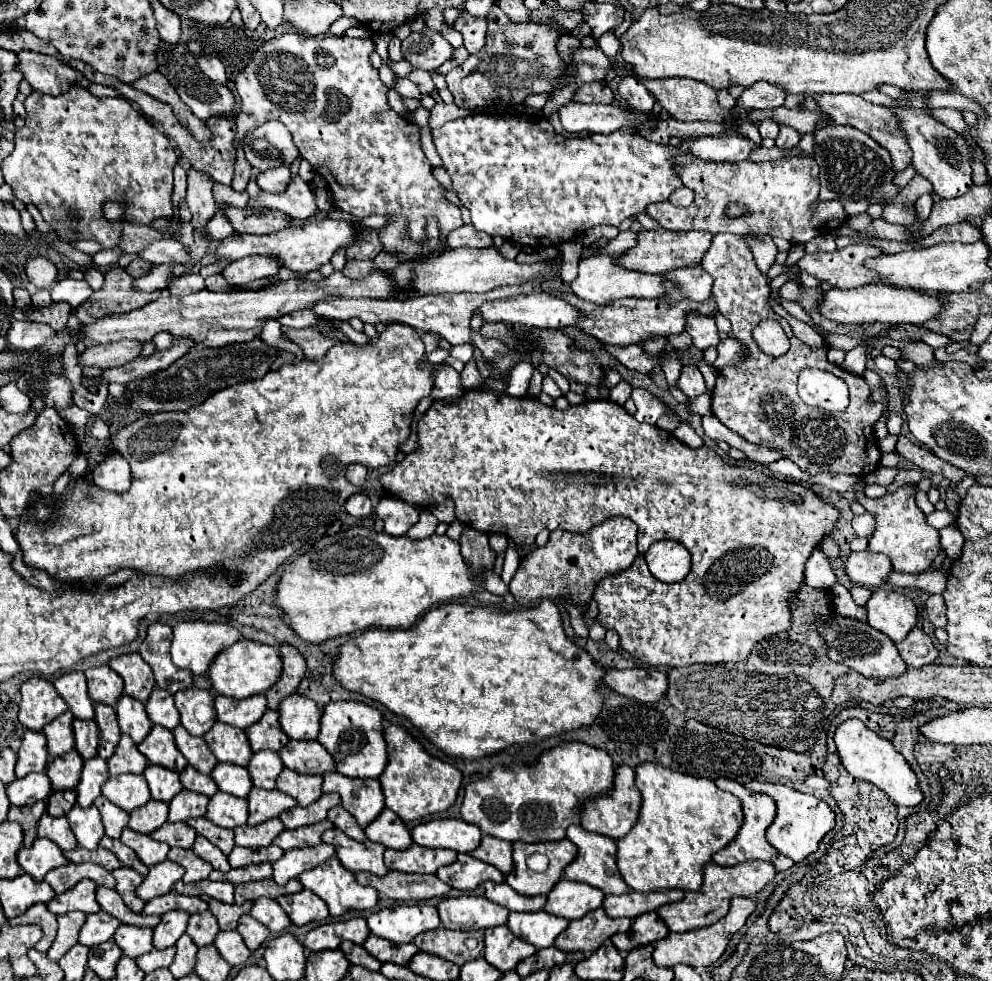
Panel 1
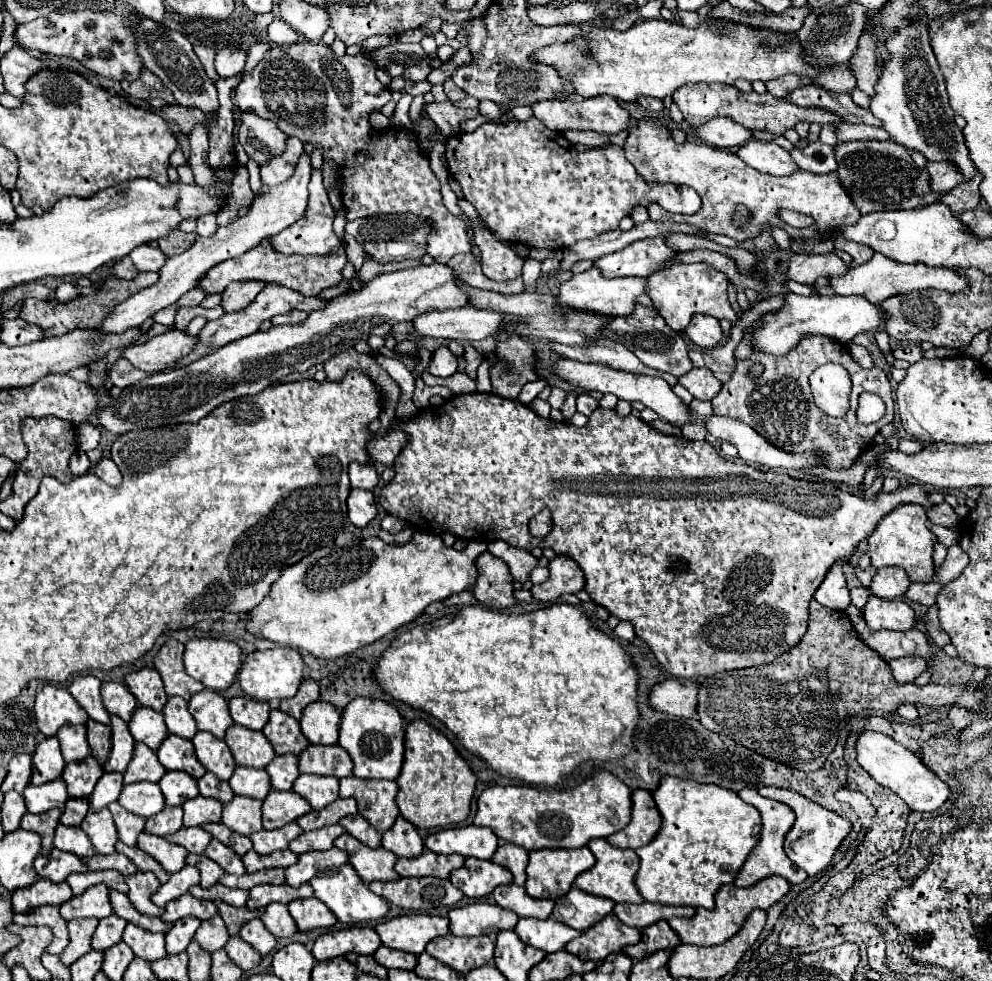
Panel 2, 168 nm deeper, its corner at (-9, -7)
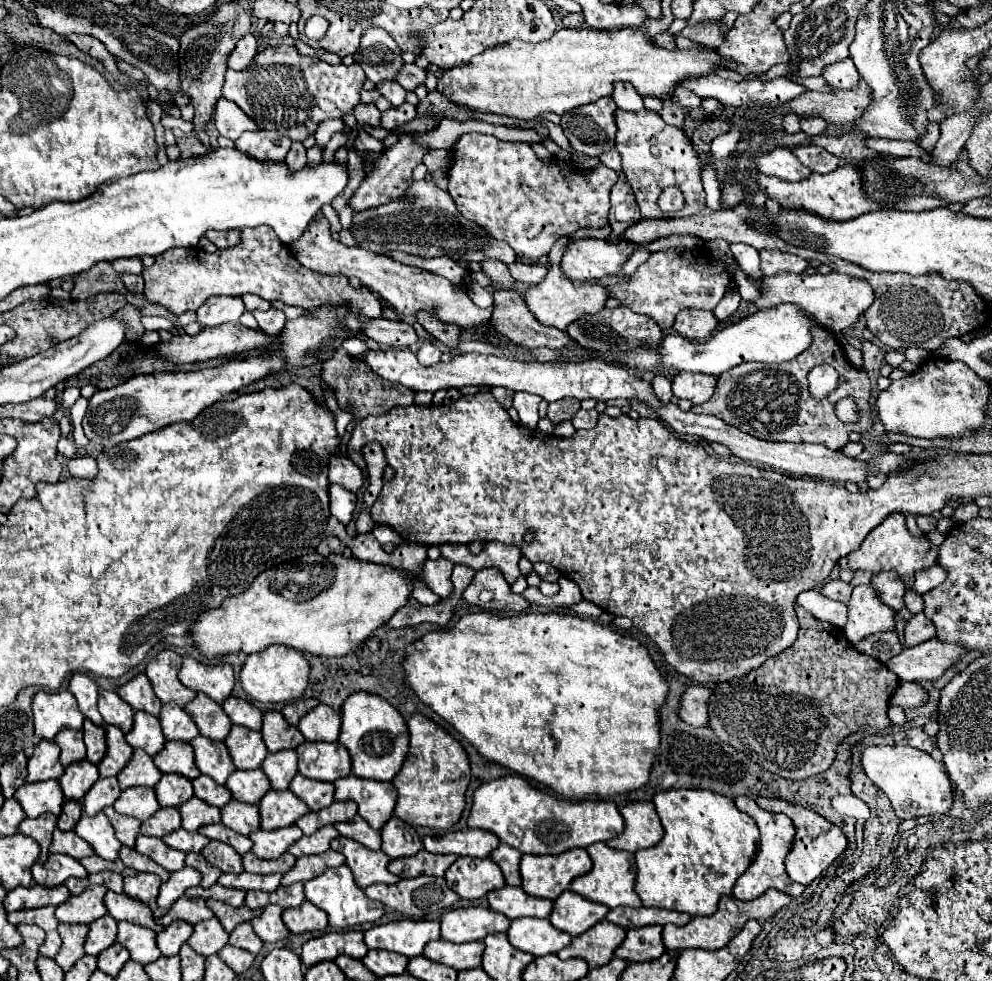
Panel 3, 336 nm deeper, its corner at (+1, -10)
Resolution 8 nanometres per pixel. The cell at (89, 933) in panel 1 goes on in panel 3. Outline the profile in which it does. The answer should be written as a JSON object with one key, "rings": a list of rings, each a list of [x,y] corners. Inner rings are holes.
{"rings":[[[106,914],[90,924],[90,934],[86,938],[86,954],[98,956],[114,942],[116,942],[116,920],[112,920],[112,916]]]}

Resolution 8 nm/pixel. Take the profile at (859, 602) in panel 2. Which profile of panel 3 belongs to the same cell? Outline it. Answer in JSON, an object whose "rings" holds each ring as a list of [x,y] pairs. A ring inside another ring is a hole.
{"rings":[[[830,580],[830,582],[826,582],[822,586],[822,594],[824,596],[828,596],[832,600],[838,600],[838,602],[844,602],[844,604],[848,602],[850,592],[852,592],[852,586],[846,584],[846,582],[842,582],[842,580]]]}

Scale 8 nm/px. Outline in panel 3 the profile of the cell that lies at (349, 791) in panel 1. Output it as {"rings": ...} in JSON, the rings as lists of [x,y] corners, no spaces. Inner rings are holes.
{"rings":[[[354,774],[334,782],[336,800],[354,800],[358,814],[374,828],[380,830],[394,812],[398,792],[392,782],[364,780]]]}

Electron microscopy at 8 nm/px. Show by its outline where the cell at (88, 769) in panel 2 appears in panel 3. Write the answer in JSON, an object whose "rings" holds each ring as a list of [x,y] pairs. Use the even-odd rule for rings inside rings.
{"rings":[[[80,760],[70,764],[58,782],[68,800],[80,800],[94,786],[96,780],[98,780],[98,768],[88,760]]]}

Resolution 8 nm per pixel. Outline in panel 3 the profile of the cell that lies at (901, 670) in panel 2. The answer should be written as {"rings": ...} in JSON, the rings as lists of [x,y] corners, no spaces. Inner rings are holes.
{"rings":[[[932,638],[924,644],[904,648],[888,660],[886,666],[900,680],[924,682],[940,678],[950,666],[956,666],[964,654],[968,654],[968,650],[962,644],[942,644],[940,638]]]}

